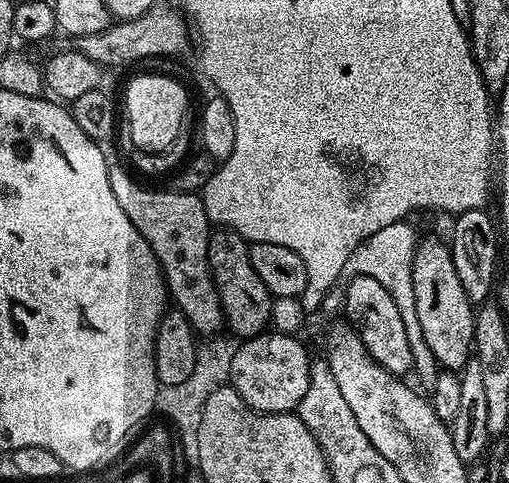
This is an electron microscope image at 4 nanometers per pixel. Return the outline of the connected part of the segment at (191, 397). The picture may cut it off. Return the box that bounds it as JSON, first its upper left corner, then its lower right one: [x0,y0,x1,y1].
[155,339,233,467]

